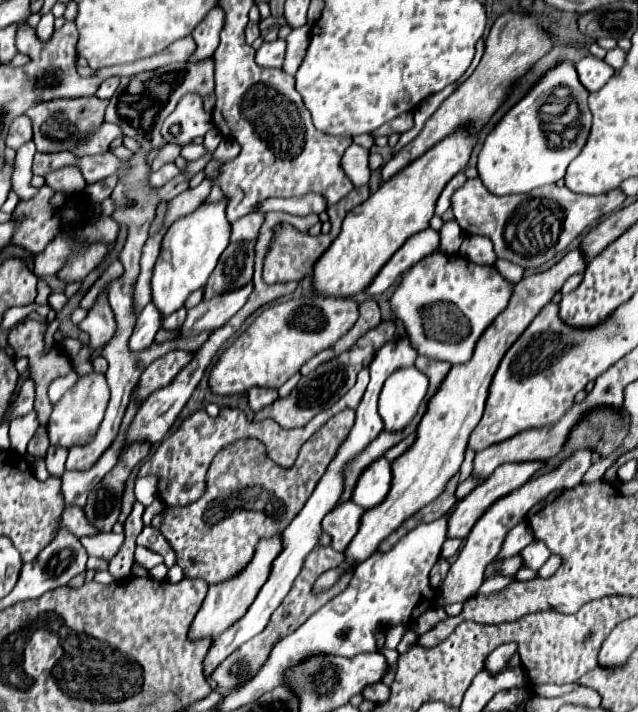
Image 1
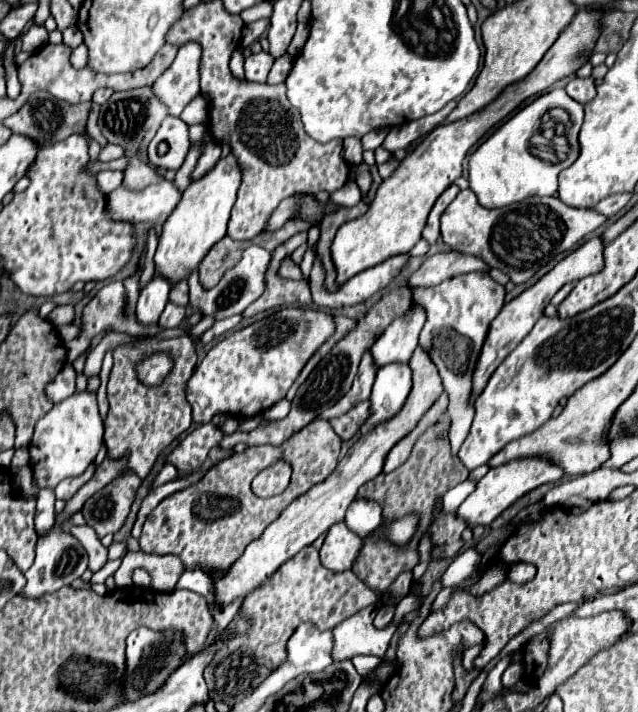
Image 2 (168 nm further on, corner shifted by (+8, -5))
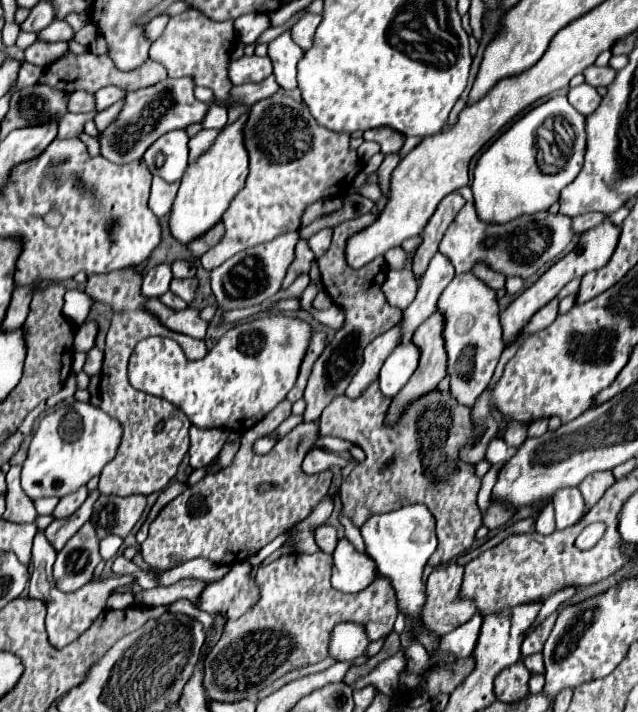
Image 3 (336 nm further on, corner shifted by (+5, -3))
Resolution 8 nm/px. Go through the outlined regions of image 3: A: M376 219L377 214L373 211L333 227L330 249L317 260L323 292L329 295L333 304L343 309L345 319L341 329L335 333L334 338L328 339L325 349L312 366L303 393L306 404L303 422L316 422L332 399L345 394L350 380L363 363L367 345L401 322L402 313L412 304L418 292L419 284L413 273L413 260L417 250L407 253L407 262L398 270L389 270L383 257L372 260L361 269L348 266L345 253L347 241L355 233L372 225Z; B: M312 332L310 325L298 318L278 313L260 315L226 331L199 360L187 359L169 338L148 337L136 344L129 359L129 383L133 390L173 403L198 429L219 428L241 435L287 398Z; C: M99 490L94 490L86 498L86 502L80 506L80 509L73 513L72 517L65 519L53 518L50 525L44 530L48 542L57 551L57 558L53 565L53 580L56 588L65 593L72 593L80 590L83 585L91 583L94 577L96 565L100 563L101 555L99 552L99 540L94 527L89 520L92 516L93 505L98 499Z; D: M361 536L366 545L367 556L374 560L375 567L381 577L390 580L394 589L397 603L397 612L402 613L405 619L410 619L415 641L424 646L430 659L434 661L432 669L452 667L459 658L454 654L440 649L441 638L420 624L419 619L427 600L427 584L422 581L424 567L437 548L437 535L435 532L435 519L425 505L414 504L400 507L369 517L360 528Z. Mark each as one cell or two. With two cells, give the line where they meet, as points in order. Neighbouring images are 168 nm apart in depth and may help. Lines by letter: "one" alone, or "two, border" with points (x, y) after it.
A: two, border (389, 270), (381, 287), (382, 292), (391, 306), (403, 311)
B: one
C: two, border (88, 522), (62, 546), (59, 552)
D: one

